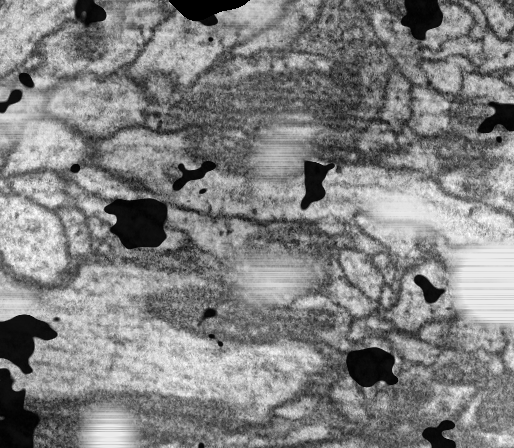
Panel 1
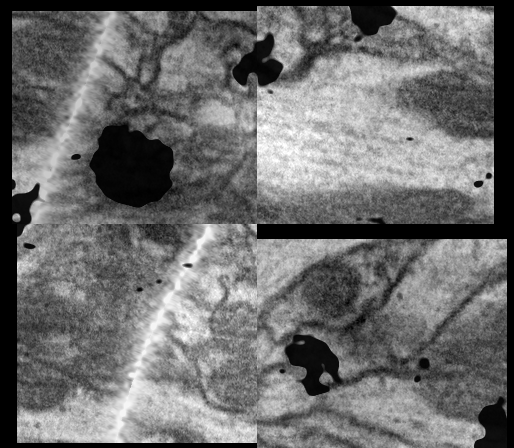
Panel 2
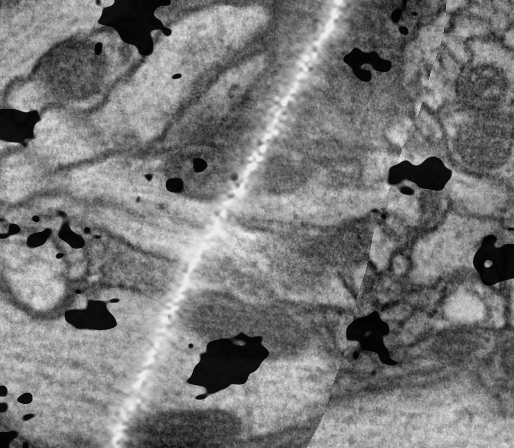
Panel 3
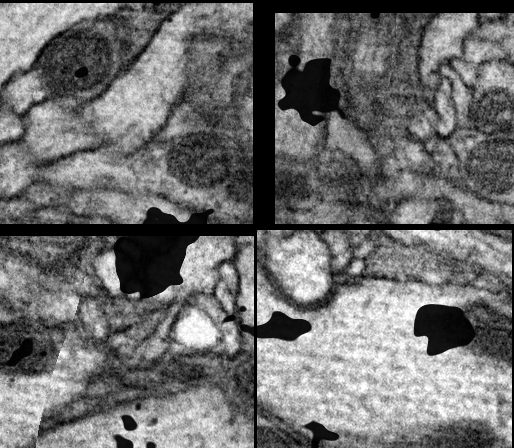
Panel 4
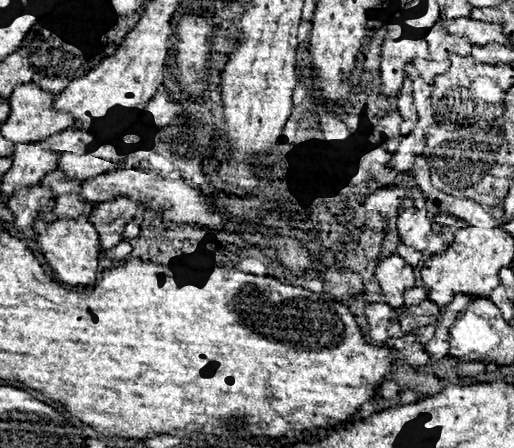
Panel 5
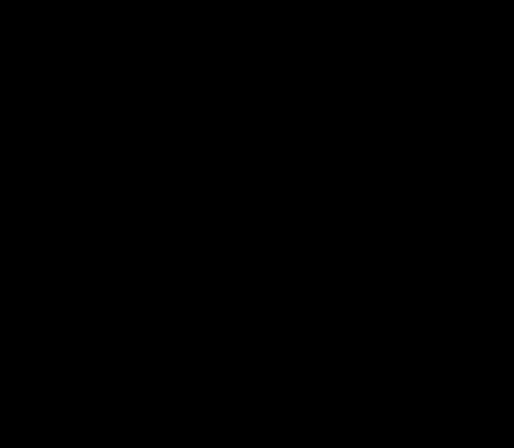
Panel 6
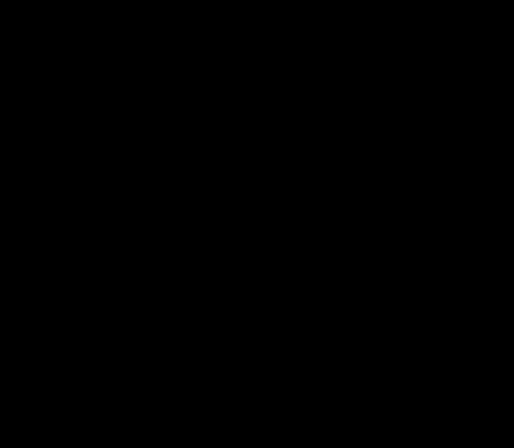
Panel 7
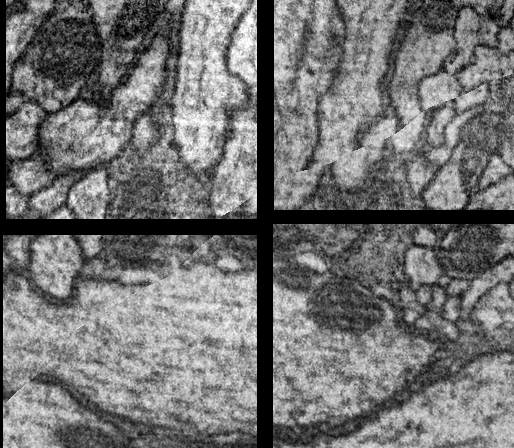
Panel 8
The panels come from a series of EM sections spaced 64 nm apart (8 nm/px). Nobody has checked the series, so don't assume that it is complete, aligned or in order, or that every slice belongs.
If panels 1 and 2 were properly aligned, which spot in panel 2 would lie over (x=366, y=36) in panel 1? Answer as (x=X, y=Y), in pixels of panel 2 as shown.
(x=123, y=263)

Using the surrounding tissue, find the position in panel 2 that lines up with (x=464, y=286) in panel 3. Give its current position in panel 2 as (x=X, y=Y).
(x=214, y=91)

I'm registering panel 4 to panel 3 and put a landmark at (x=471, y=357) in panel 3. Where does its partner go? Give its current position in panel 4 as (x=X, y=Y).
(x=204, y=381)

